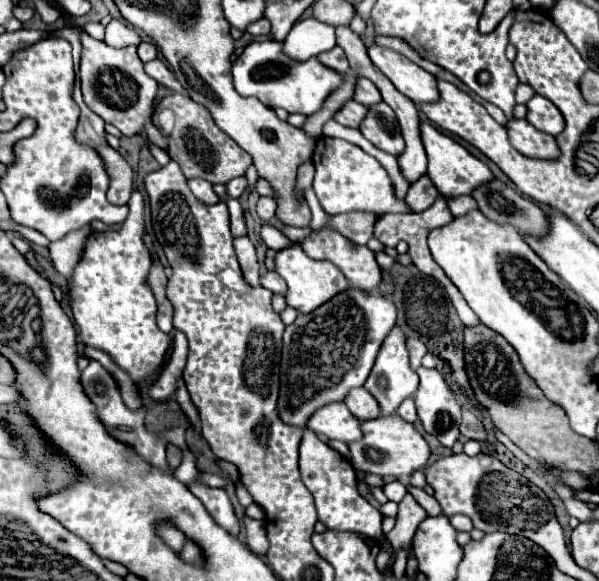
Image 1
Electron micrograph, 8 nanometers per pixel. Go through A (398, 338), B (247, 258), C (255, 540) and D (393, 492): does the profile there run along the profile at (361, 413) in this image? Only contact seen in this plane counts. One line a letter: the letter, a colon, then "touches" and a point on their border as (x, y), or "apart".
A: touches (374, 398)
B: apart
C: apart
D: apart

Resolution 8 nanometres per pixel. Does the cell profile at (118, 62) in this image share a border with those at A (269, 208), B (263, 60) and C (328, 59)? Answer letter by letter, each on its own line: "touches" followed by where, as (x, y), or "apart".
A: apart
B: apart
C: apart

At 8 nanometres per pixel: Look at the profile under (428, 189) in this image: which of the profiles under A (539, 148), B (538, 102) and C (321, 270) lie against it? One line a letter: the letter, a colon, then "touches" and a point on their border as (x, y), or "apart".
A: apart
B: apart
C: apart

